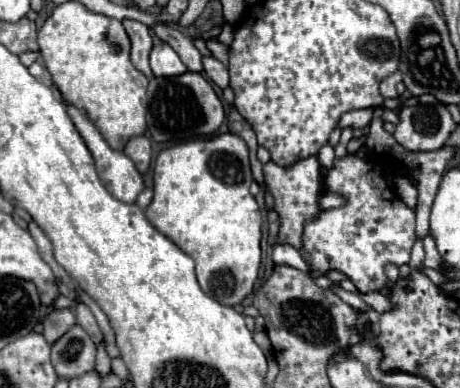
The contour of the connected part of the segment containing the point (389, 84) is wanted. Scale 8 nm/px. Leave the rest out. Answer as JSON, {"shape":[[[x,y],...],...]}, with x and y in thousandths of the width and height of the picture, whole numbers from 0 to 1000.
{"shape":[[[863,183],[859,193],[846,193],[841,204],[833,204],[828,209],[828,245],[833,250],[846,250],[846,255],[859,255],[859,250],[867,250],[863,245],[863,229],[859,229],[859,219],[872,209],[872,188]]]}

